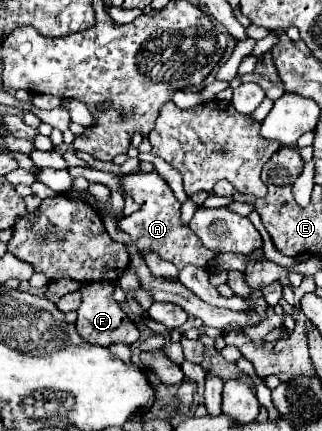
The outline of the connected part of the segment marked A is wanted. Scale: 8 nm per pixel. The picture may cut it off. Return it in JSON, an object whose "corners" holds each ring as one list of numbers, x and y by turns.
{"corners":[[135,172,135,174,125,174,121,176,121,190,123,194,131,196,135,202,141,202,141,210,133,214,133,218,121,218,117,224,123,232,127,232,131,236,131,242,141,250,155,250,155,254,159,254,161,258,173,262,179,270,187,264,195,264,195,266,207,266,207,258,213,258,215,252,207,250,201,240,193,234,191,228,183,226,179,220,179,208,181,204,177,202,173,190,169,188,169,184,157,174,157,172]]}

